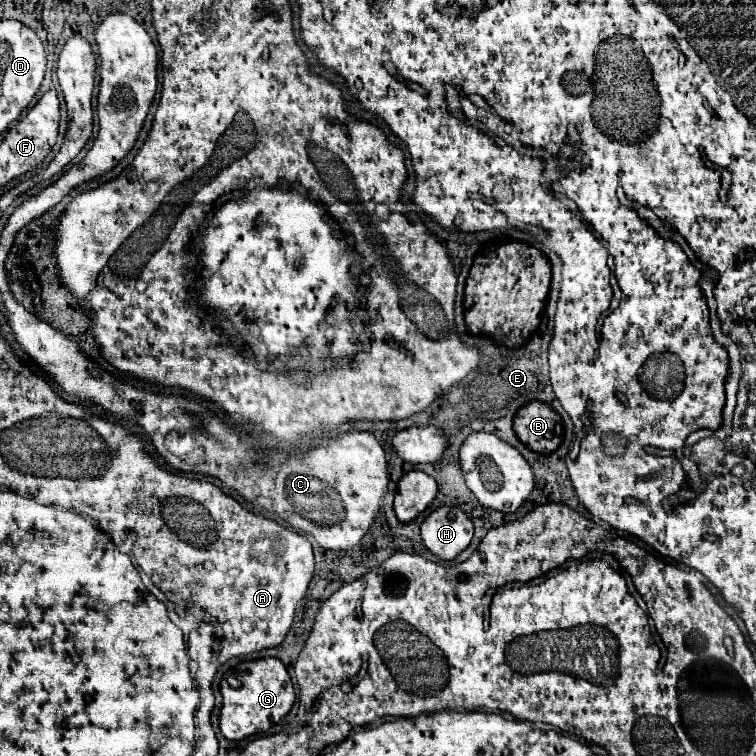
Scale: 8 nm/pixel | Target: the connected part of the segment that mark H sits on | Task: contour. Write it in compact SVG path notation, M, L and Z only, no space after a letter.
M442 505L424 517L420 531L424 545L436 557L450 561L470 545L474 525L460 507Z

